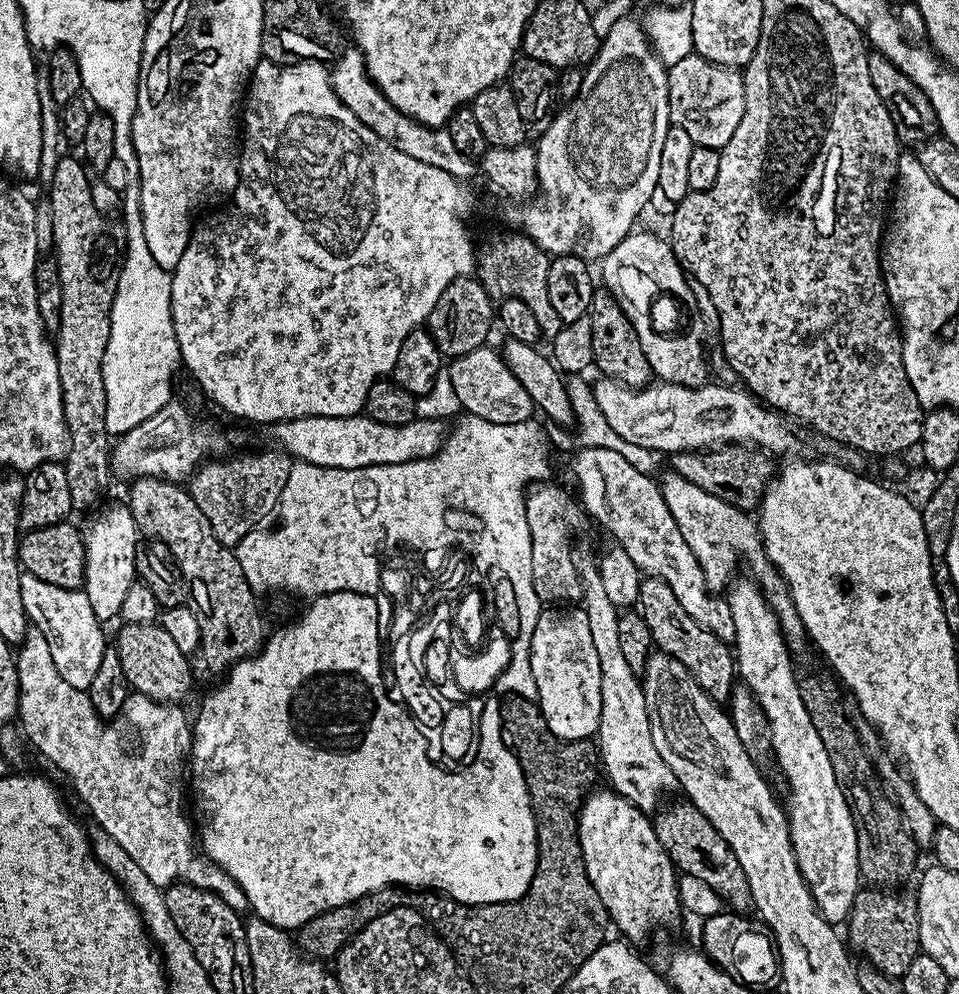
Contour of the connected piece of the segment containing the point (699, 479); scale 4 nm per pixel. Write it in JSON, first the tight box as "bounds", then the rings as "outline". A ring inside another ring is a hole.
{"bounds":[671,444,774,510],"outline":[[[721,444],[707,450],[694,452],[671,453],[671,471],[694,482],[694,486],[702,486],[706,494],[714,494],[736,508],[752,510],[759,505],[768,483],[774,475],[773,457],[769,453],[748,444]]]}

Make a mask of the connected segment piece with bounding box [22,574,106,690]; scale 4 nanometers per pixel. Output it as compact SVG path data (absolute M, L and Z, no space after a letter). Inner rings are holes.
M22 575L22 606L26 606L26 614L31 625L44 635L46 646L50 646L50 658L54 658L54 666L58 666L58 674L70 685L85 690L94 682L94 674L98 666L102 663L102 654L106 647L102 621L94 614L94 609L90 606L90 599L87 594L79 588L63 588L54 586L50 582L42 582L42 578Z

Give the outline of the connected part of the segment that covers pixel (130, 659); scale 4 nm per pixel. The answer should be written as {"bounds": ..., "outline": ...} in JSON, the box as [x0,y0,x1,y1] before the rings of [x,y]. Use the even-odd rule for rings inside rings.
{"bounds":[114,623,192,702],"outline":[[[125,623],[114,640],[114,647],[118,650],[118,658],[122,658],[122,670],[128,679],[129,689],[149,696],[151,700],[161,702],[180,702],[180,699],[192,688],[192,668],[188,665],[189,657],[178,650],[177,643],[170,638],[166,630],[159,623],[127,624]]]}

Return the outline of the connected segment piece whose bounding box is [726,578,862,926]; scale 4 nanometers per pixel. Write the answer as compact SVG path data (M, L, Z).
M733 579L726 589L730 615L734 617L736 627L734 641L736 670L742 684L753 693L769 720L769 730L772 736L771 755L774 760L776 758L776 764L780 767L785 782L788 783L788 804L786 800L788 829L802 878L808 883L808 889L813 894L817 910L831 925L840 926L850 916L856 893L862 887L856 823L848 800L834 774L834 766L830 766L830 754L826 754L826 746L822 746L822 738L818 738L818 730L814 730L814 722L810 722L810 714L806 714L806 706L802 706L800 680L795 670L792 669L792 660L788 657L790 645L784 639L784 632L780 629L776 611L766 602L764 592L755 579L747 579Z

